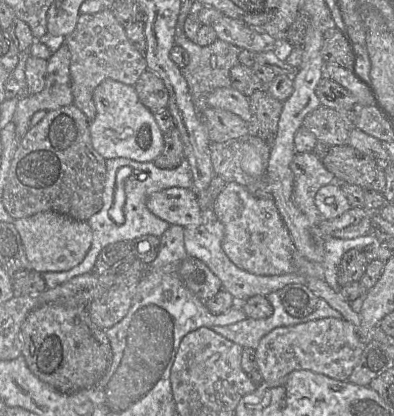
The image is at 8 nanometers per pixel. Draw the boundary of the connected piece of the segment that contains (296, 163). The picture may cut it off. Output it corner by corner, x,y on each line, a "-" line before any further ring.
296,153
290,169
293,174
293,200
295,205
314,224
320,224
324,218
315,205
317,191
330,183
335,176
313,153

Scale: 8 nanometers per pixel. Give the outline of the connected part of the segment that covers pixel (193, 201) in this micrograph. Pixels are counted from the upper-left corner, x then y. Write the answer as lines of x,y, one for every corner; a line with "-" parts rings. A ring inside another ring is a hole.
172,187
155,192
147,198
146,206
159,219
184,229
197,227
205,221
193,189

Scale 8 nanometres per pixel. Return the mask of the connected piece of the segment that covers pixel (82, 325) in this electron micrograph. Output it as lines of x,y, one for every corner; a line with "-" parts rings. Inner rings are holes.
46,304
32,310
21,326
22,355
30,371
63,394
94,386
108,371
112,348
104,329
95,325
88,307

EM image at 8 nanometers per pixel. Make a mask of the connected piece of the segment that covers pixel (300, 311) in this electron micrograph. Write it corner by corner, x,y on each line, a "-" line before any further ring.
290,284
276,292
286,312
295,318
313,313
320,299
303,284

